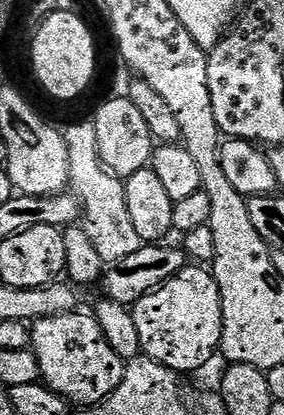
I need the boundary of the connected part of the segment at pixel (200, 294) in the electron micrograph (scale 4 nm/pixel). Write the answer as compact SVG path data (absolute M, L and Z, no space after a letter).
M208 268L180 269L167 283L140 297L131 312L135 328L139 330L142 354L174 373L193 373L218 356L223 335L223 307L219 287Z

